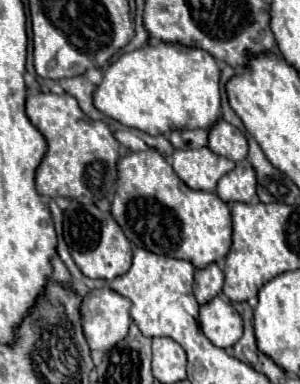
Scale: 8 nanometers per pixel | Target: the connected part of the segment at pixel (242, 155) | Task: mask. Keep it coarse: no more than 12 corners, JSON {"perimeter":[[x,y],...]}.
{"perimeter":[[226,120],[210,128],[208,148],[234,162],[248,156],[246,136]]}

